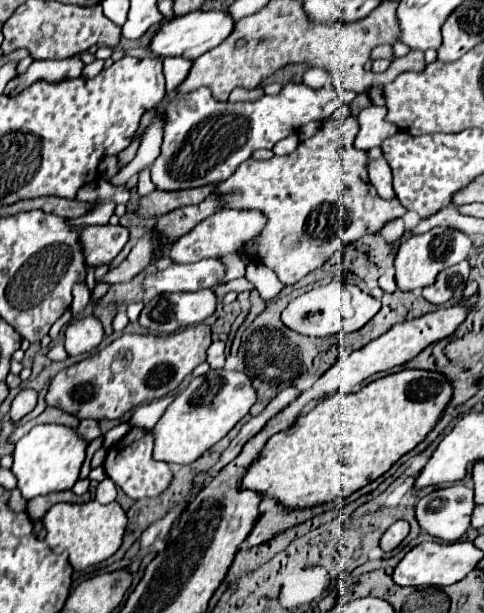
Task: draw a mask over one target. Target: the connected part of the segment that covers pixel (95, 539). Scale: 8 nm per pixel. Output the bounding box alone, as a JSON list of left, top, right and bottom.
[42,498,128,570]

